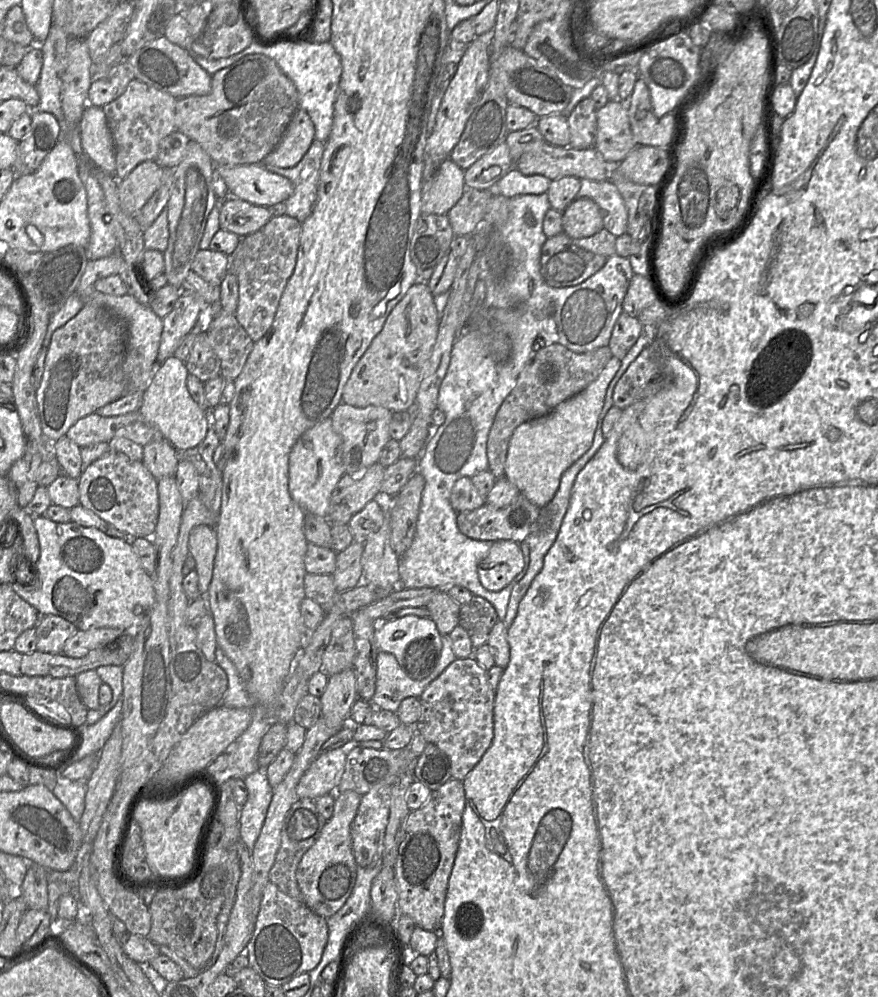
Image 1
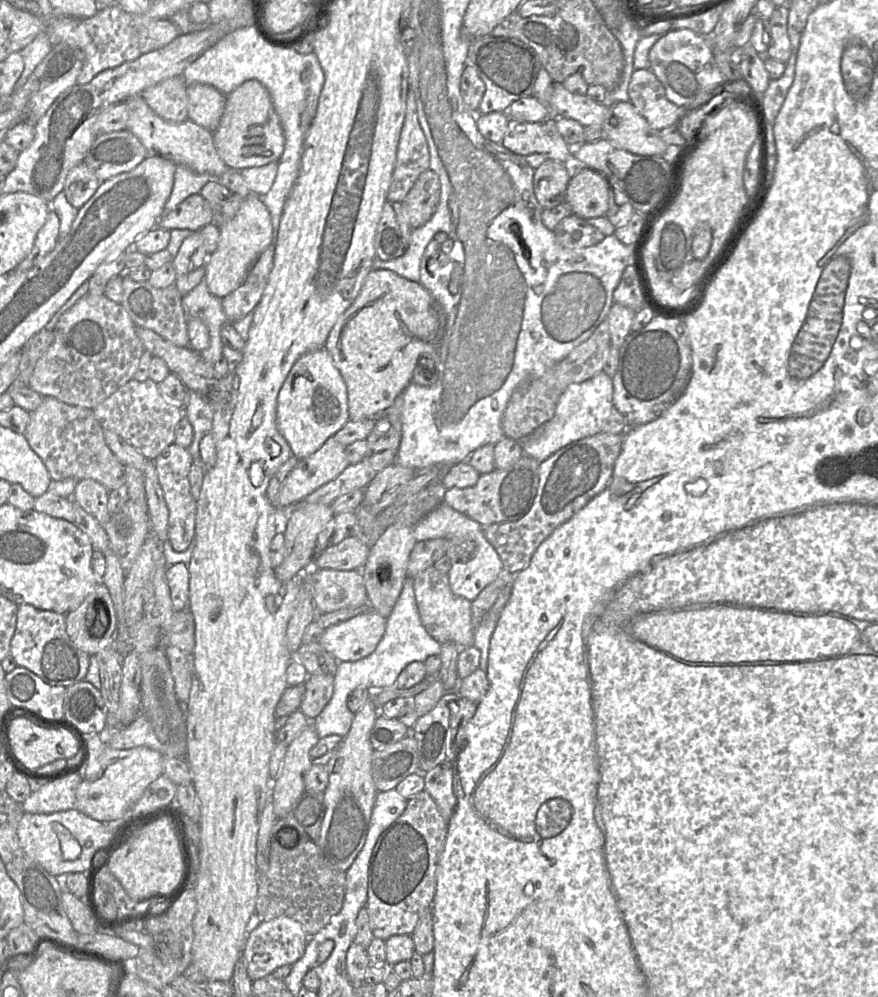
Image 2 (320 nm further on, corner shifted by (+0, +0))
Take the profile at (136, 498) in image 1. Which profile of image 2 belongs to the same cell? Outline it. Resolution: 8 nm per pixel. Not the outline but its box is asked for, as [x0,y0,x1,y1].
[73,479,110,526]

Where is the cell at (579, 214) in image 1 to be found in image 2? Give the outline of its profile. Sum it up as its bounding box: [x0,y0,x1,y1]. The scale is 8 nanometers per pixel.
[564,165,609,219]

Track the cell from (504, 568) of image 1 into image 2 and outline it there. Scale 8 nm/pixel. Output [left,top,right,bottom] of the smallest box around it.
[412,501,503,601]

